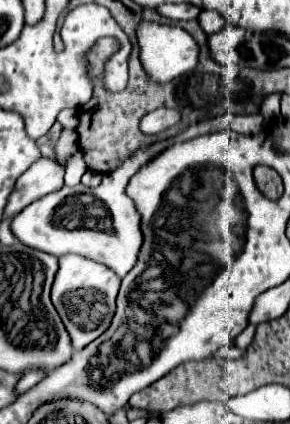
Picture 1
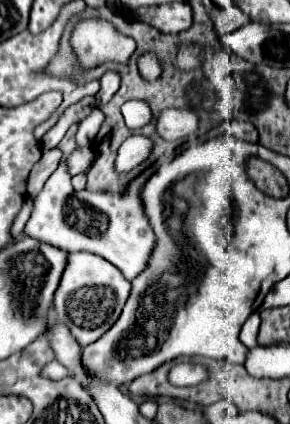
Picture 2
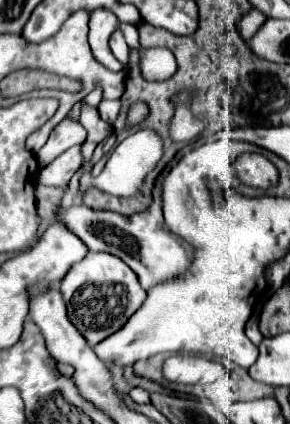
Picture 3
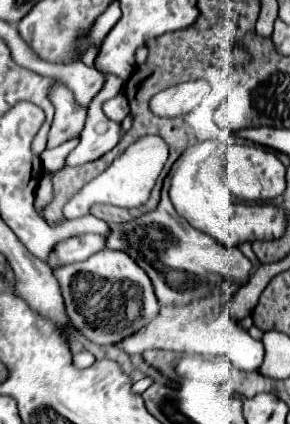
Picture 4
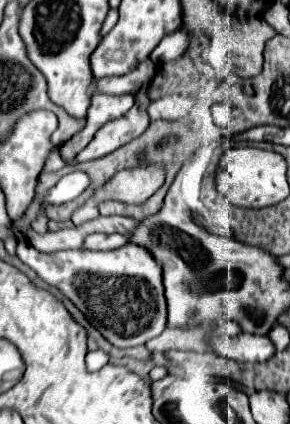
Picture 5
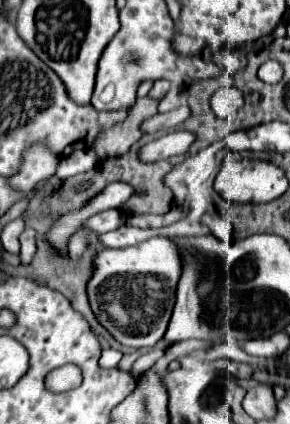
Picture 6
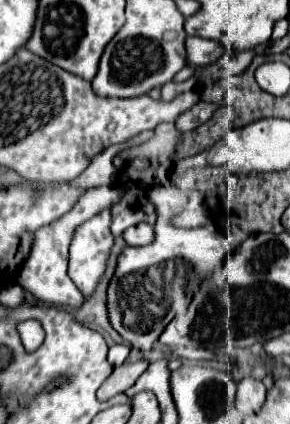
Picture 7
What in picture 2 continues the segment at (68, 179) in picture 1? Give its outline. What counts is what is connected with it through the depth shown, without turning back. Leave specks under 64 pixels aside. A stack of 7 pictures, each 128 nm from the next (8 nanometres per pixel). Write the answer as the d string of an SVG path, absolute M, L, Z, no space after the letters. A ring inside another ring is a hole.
M91 147L75 149L66 160L69 173L74 176L83 173L93 156Z

